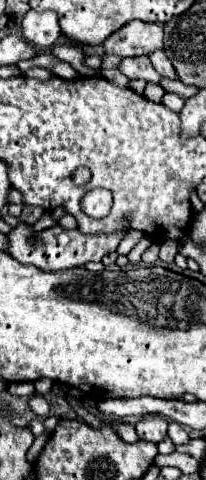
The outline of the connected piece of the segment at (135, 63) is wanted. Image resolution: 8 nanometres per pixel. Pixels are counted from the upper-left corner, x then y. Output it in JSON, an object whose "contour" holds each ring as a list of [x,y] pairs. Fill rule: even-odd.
{"contour":[[[123,58],[121,64],[117,66],[127,78],[135,80],[135,78],[143,78],[147,82],[155,82],[159,84],[163,78],[159,76],[159,72],[155,72],[153,64],[149,62],[149,58]]]}

